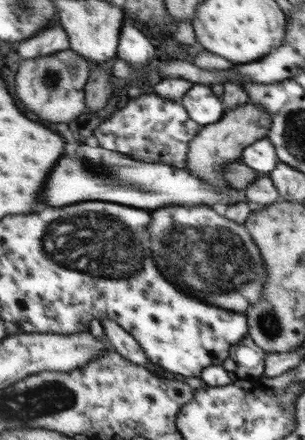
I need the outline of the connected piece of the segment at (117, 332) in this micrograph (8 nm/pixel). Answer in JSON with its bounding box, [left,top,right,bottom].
[101,318,150,367]

